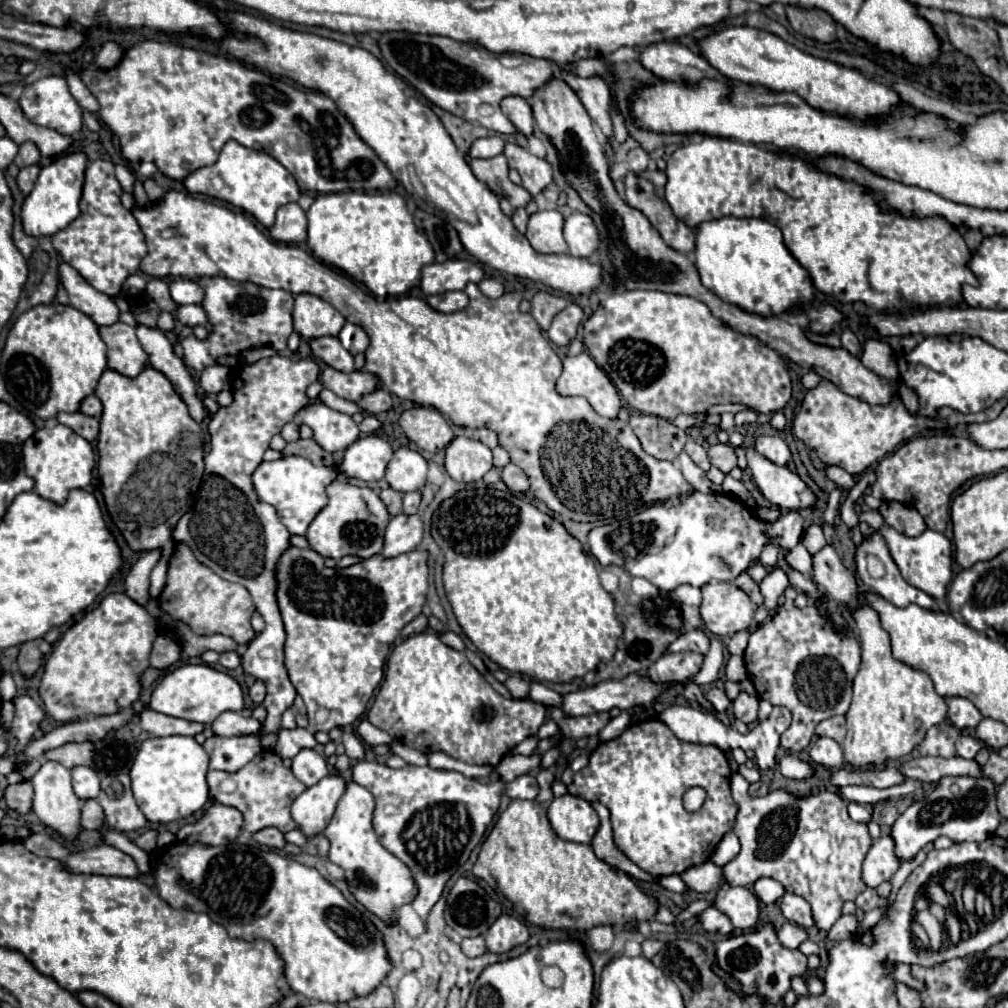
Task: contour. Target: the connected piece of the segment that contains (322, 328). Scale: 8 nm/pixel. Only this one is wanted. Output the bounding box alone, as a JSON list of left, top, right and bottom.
[294,293,346,339]

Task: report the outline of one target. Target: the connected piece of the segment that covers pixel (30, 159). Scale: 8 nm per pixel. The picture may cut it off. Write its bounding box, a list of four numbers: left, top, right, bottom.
[14,141,40,169]

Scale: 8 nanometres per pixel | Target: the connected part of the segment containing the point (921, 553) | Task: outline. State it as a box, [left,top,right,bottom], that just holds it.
[862,523,952,601]

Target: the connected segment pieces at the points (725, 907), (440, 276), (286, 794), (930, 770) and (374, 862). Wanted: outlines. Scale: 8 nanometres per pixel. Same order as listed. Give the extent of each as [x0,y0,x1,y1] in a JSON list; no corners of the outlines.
[[714,885,760,929],[422,259,484,295],[208,749,306,833],[900,757,982,783],[320,781,418,925]]

